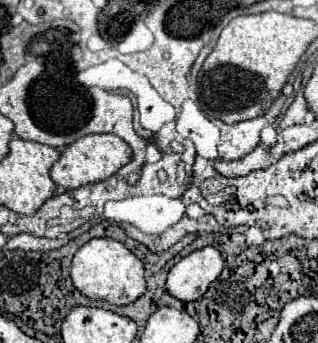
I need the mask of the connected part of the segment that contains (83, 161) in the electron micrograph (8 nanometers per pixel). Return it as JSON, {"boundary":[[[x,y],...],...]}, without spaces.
{"boundary":[[[95,133],[95,135],[87,135],[87,137],[81,137],[79,141],[75,141],[73,145],[69,145],[59,161],[53,165],[51,169],[51,179],[71,191],[71,189],[79,189],[83,185],[89,185],[89,183],[97,183],[97,181],[103,181],[103,179],[109,179],[111,175],[115,175],[123,165],[127,165],[133,157],[133,151],[131,147],[117,135],[113,133]]]}

